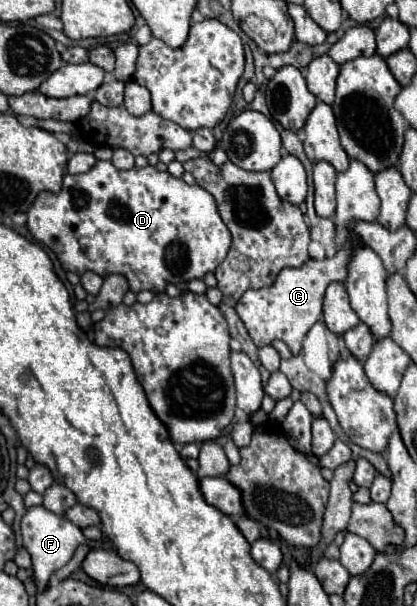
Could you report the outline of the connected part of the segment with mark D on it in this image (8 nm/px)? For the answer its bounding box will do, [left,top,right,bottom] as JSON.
[26,161,232,293]

